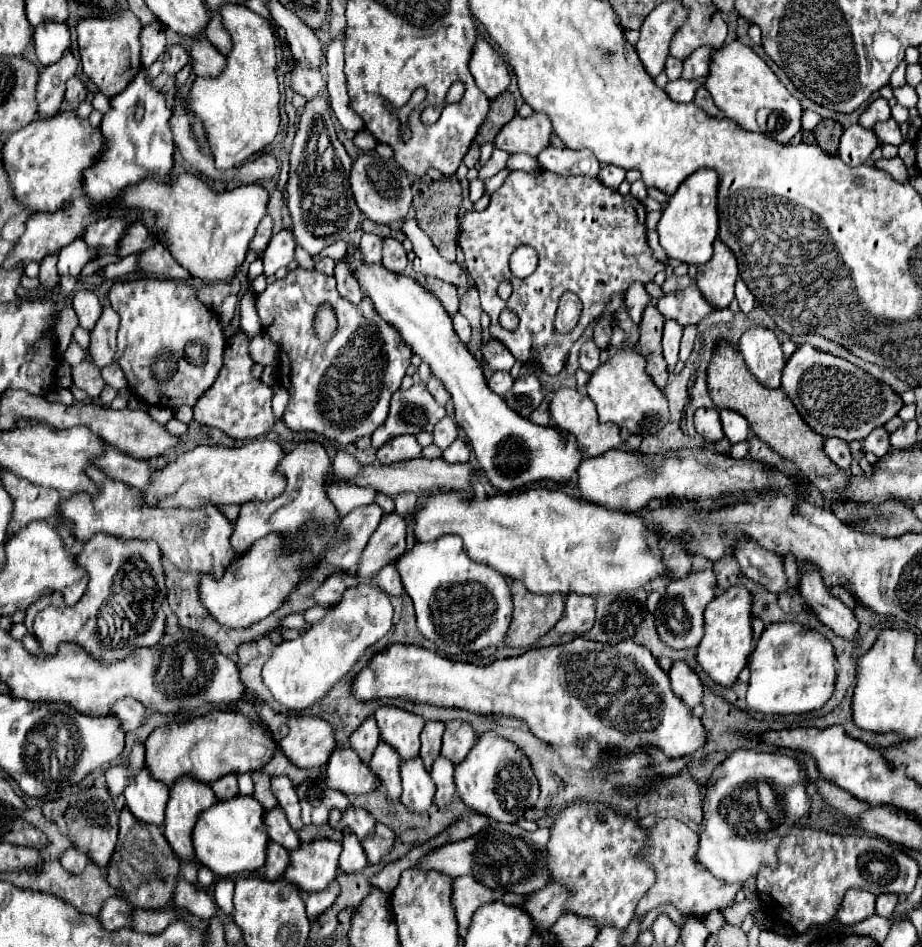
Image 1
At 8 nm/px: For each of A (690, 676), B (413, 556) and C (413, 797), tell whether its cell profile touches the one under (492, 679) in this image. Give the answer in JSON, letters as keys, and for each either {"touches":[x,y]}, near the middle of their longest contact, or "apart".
{"A":{"touches":[676,695]},"B":{"touches":[443,655]},"C":"apart"}

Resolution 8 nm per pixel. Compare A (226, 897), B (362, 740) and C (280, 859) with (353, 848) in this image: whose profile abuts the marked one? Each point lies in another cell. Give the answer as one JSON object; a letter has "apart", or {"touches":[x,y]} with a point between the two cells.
{"A":"apart","B":"apart","C":"apart"}

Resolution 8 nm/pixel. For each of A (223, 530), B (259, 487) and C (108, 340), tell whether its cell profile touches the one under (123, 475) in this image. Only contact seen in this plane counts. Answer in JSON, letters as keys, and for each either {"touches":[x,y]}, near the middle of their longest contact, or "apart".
{"A":{"touches":[116,479]},"B":{"touches":[150,480]},"C":"apart"}

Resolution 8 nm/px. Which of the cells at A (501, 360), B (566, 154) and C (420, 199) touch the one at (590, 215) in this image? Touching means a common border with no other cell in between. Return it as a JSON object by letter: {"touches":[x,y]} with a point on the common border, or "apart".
{"A":{"touches":[505,346]},"B":{"touches":[566,175]},"C":{"touches":[458,228]}}

